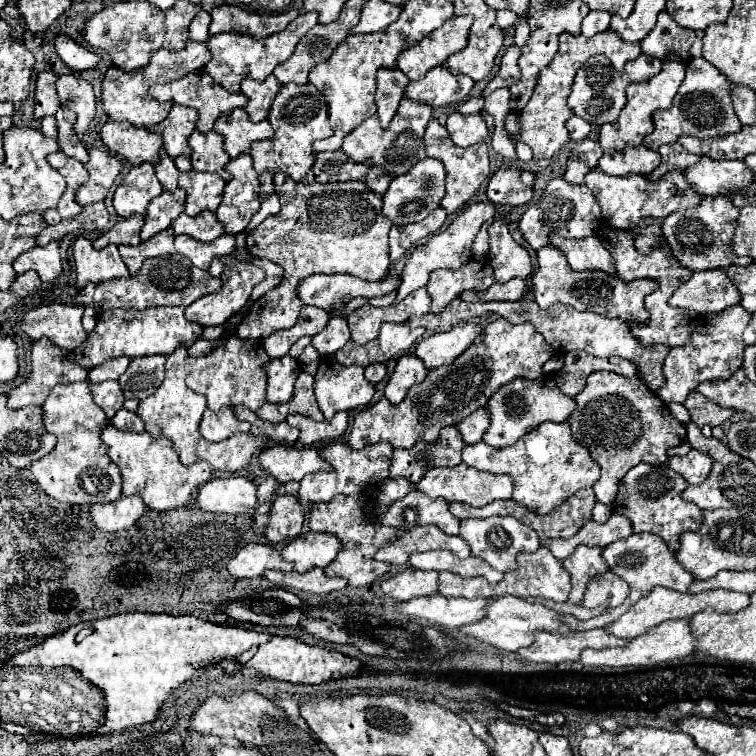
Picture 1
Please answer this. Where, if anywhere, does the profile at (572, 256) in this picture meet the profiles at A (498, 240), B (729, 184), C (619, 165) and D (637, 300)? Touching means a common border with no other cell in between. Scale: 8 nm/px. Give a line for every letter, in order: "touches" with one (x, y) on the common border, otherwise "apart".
A: apart
B: apart
C: apart
D: touches (576, 269)

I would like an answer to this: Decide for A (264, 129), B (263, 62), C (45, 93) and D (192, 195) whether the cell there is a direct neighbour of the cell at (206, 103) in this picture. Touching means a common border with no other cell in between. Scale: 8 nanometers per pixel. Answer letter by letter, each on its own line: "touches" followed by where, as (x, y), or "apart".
A: touches (224, 113)
B: touches (219, 83)
C: apart
D: apart

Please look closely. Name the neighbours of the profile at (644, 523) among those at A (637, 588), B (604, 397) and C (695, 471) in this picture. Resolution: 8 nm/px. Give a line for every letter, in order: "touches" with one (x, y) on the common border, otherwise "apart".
A: touches (659, 537)
B: touches (629, 470)
C: touches (677, 473)

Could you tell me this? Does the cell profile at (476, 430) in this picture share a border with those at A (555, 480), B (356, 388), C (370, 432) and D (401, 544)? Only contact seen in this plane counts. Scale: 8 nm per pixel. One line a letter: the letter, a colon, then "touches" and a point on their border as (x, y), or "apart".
A: touches (473, 443)
B: apart
C: touches (469, 415)
D: apart

